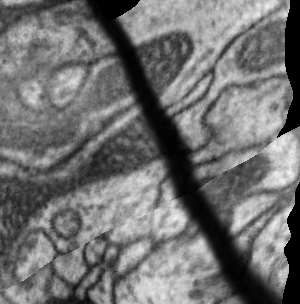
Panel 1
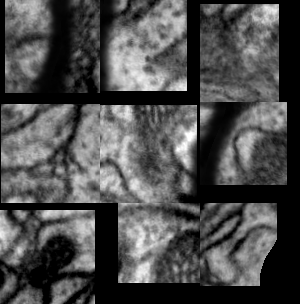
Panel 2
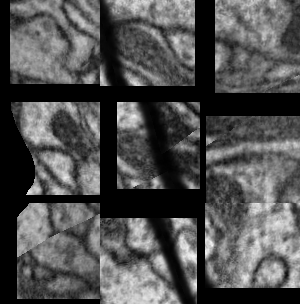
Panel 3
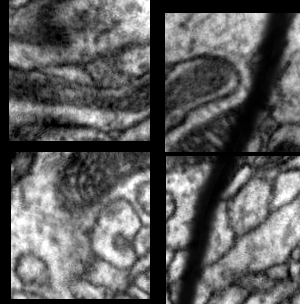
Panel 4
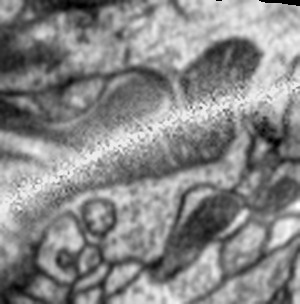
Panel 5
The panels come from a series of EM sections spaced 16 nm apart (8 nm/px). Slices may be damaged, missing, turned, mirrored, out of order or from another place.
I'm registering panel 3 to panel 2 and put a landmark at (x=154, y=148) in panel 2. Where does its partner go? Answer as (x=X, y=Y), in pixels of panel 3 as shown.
(x=229, y=240)

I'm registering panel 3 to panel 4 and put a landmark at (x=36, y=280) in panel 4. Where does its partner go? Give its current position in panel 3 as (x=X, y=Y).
(x=265, y=283)

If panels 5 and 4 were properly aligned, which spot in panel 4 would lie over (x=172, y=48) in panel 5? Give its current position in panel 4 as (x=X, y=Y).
(x=238, y=34)

